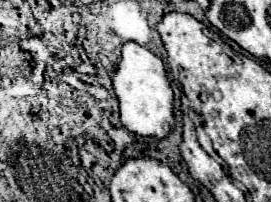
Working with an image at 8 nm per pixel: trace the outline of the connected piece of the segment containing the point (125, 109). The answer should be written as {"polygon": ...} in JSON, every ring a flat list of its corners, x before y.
{"polygon":[[126,42,122,46,120,64,112,74,112,84,120,102,120,120,124,128,128,128,132,134,152,138,164,138,170,134,174,126,174,94,166,78,164,62,154,52,136,42]]}

